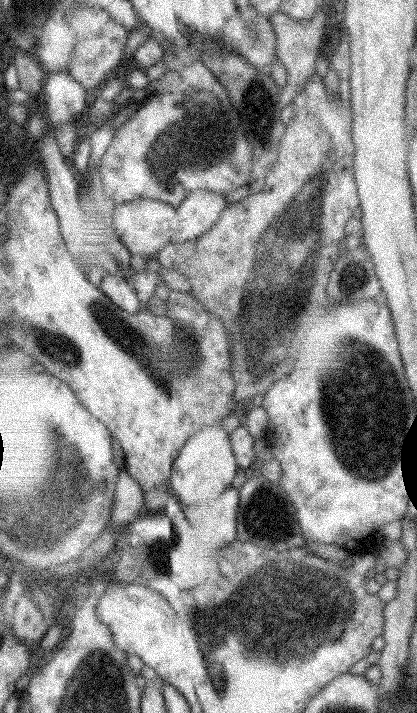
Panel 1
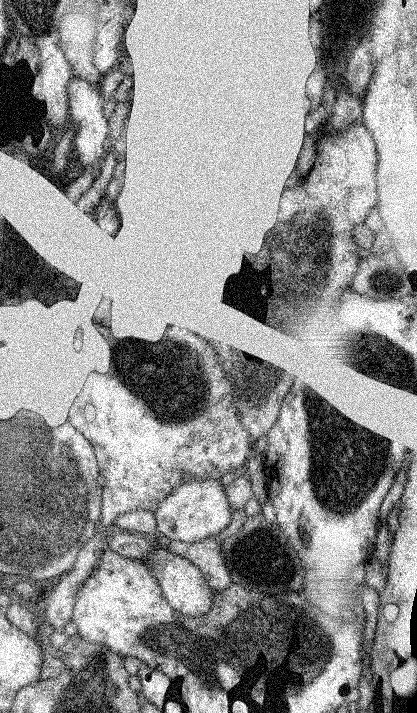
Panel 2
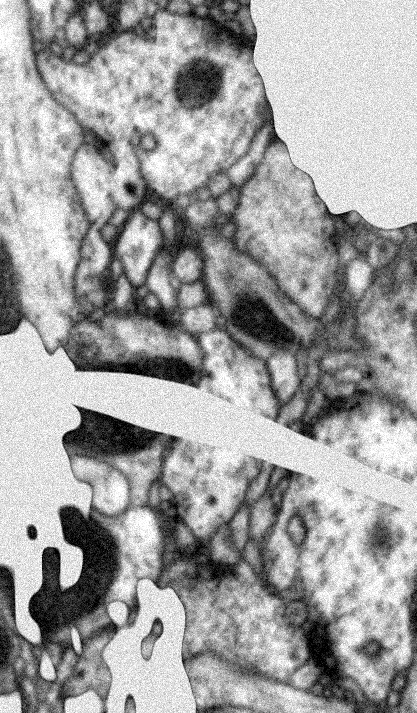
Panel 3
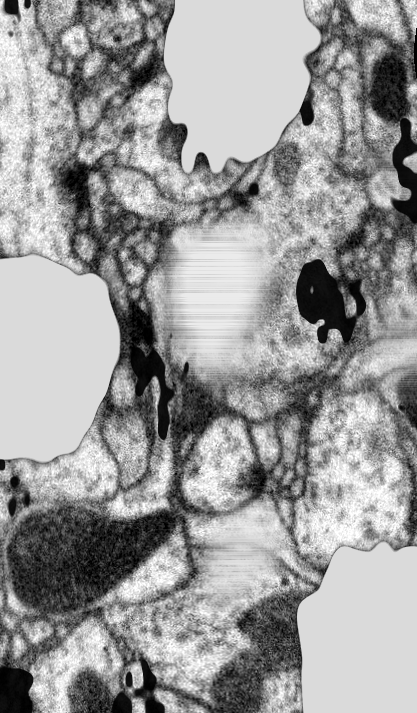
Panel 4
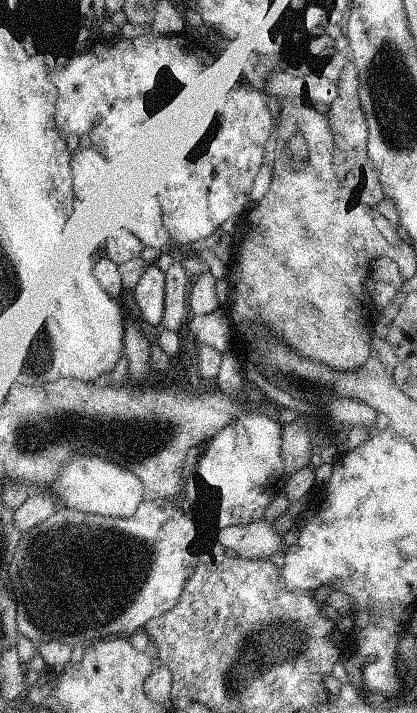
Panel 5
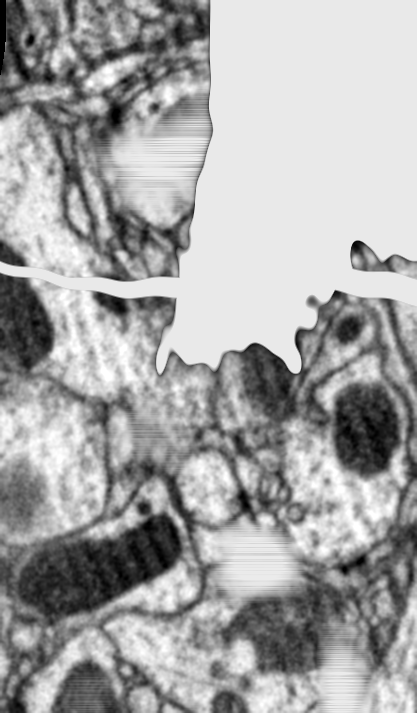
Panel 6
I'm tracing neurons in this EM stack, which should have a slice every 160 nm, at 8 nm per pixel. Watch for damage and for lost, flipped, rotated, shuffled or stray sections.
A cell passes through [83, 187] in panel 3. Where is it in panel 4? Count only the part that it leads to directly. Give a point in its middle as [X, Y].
[136, 189]

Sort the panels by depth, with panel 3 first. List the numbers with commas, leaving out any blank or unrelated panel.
3, 5, 4, 6, 1, 2

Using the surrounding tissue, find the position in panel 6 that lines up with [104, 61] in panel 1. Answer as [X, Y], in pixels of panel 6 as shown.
[107, 53]

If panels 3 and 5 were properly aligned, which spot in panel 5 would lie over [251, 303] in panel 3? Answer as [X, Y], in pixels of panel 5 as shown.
[262, 346]

